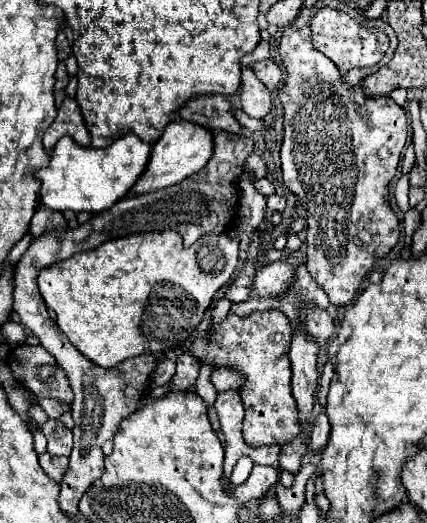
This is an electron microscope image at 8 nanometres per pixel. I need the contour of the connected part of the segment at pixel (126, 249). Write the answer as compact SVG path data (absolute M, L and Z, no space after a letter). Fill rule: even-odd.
M235 230L223 234L205 234L193 246L185 248L181 234L147 232L137 236L125 236L107 240L101 246L79 252L63 262L55 262L39 272L39 292L57 314L57 324L69 342L101 368L113 368L123 360L139 354L163 354L167 350L183 346L183 342L195 332L205 310L209 308L215 292L227 284L237 268L239 238Z

